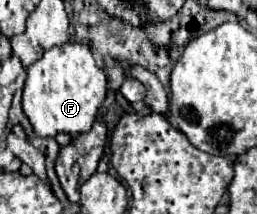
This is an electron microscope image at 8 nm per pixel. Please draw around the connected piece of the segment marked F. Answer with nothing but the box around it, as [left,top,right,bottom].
[22,43,106,137]

